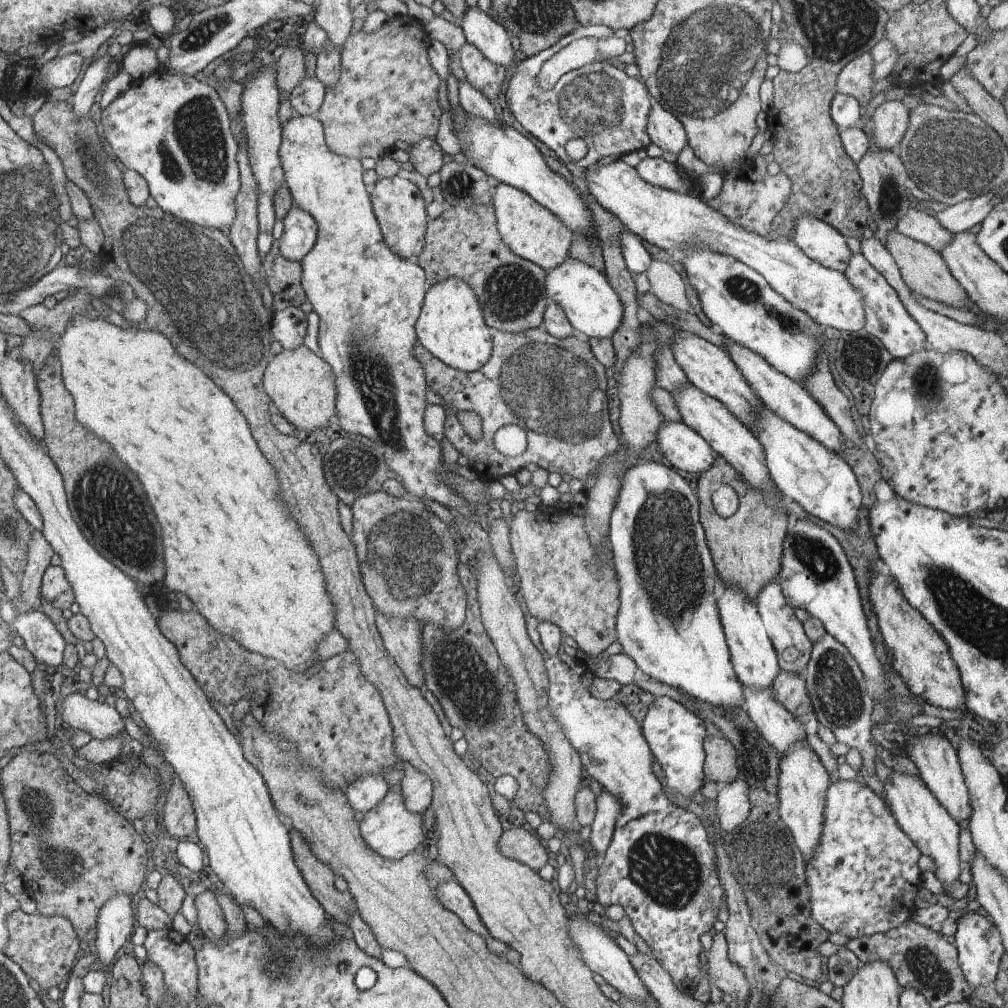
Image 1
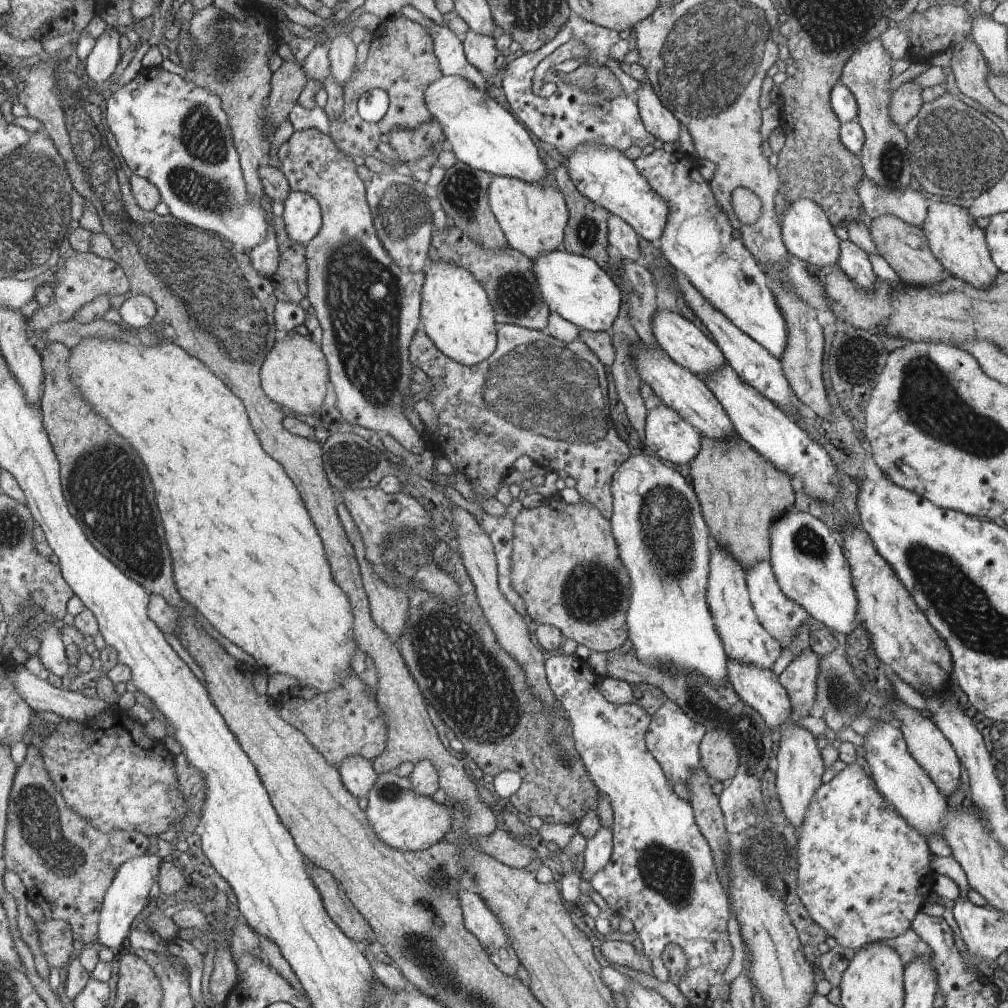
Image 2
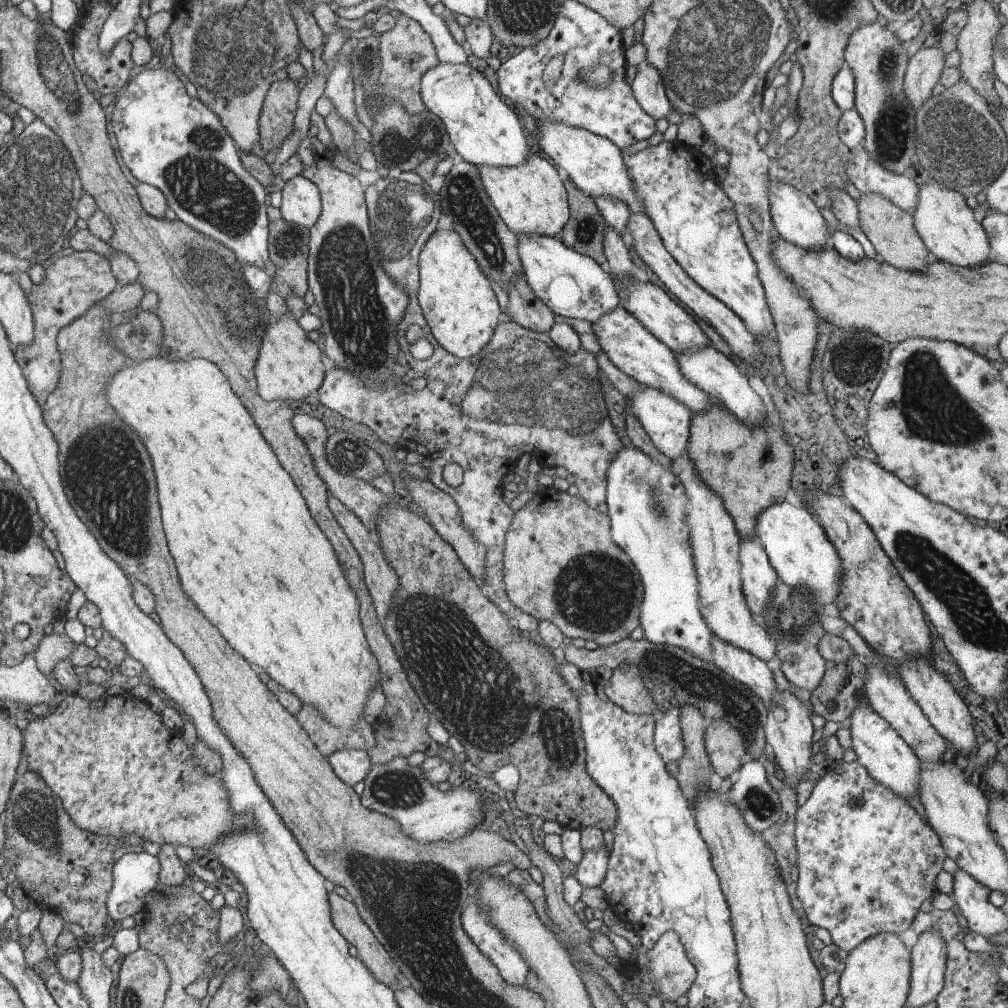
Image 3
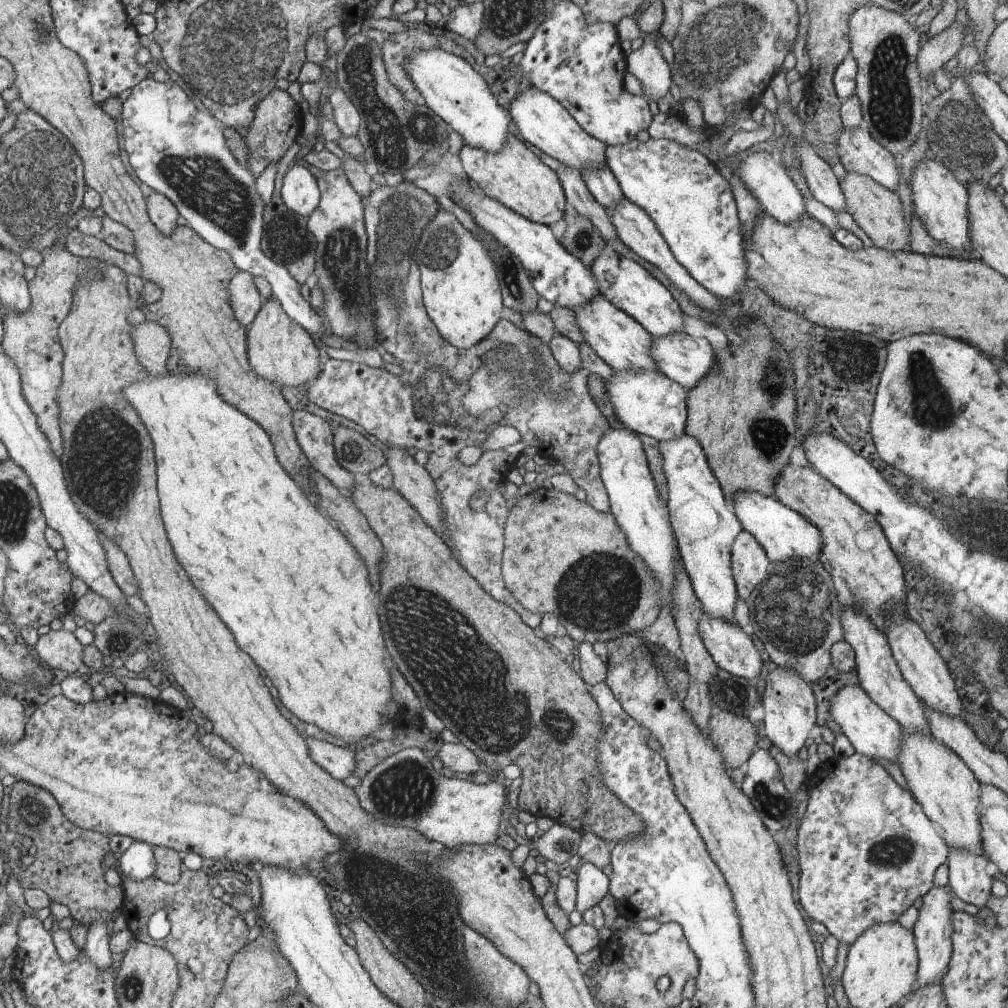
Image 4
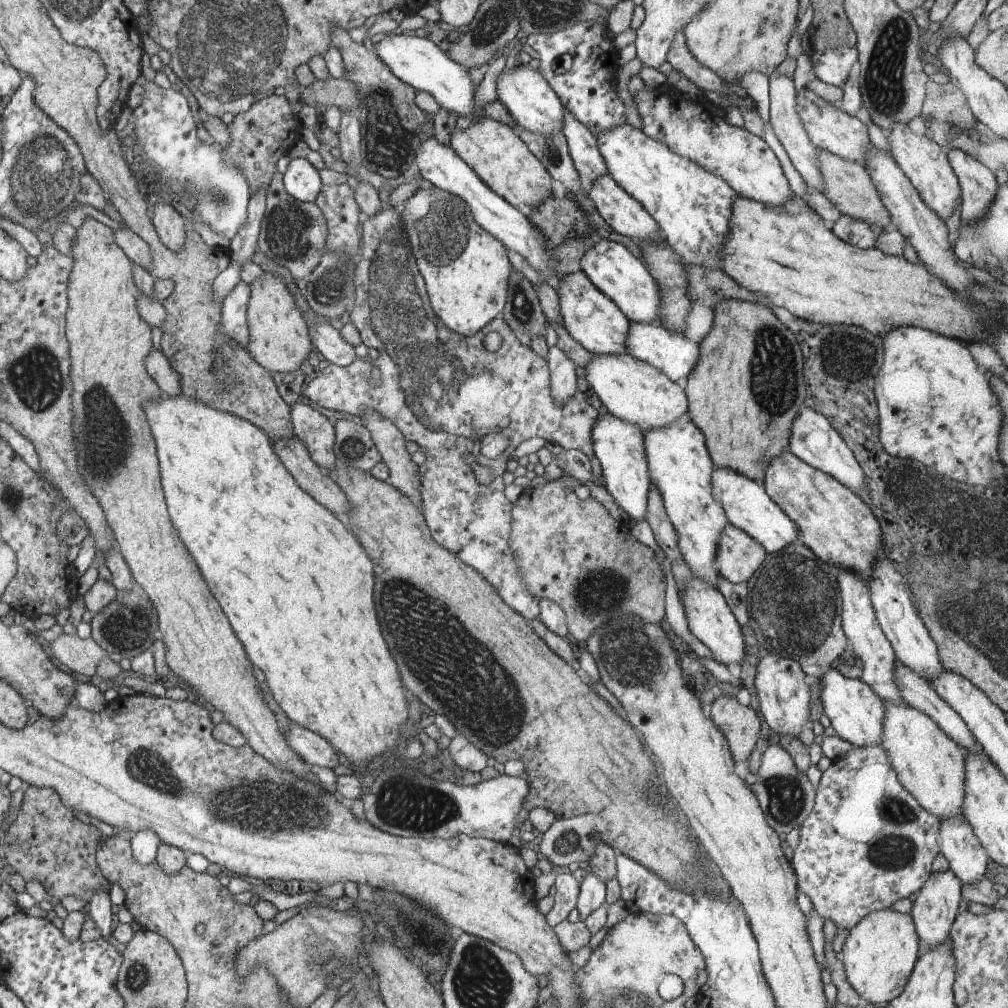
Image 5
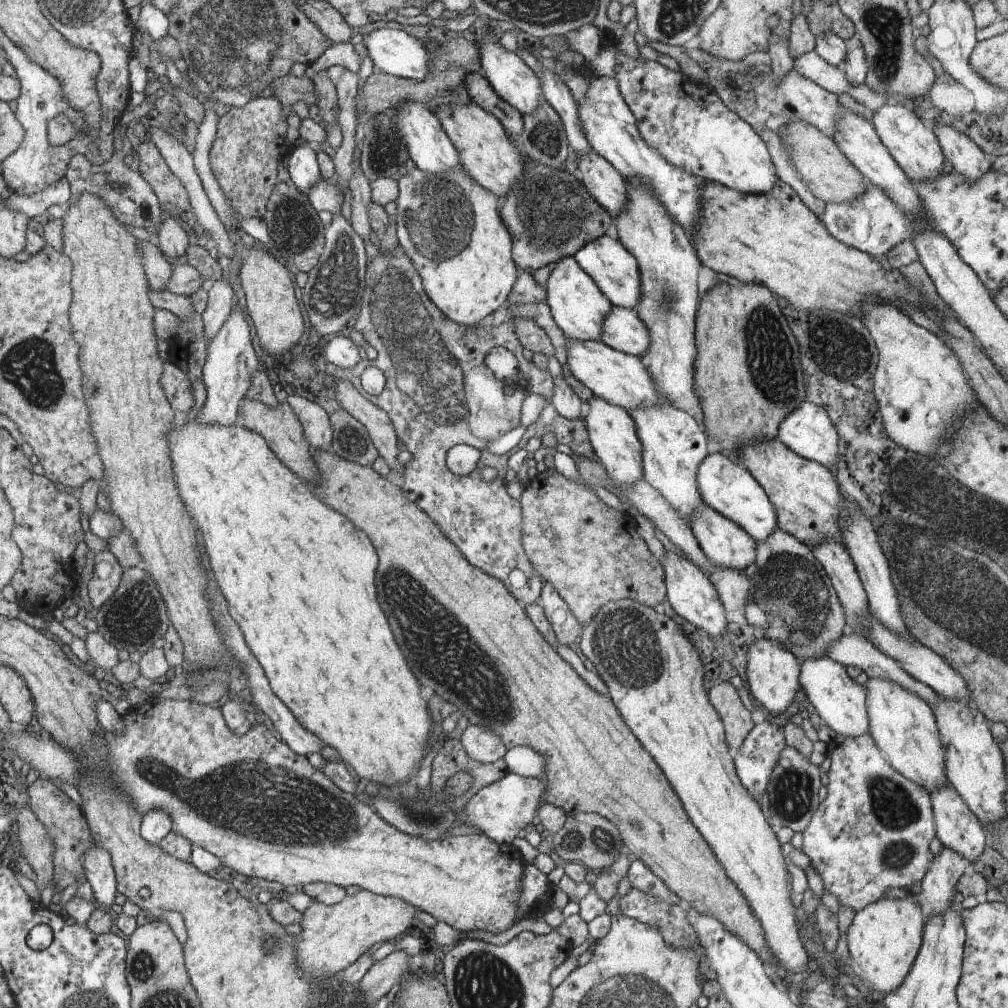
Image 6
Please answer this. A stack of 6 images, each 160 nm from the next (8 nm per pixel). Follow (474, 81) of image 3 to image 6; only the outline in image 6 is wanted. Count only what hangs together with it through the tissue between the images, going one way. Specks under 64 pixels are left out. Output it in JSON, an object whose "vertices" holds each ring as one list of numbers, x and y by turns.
{"vertices":[[396,26,373,29,359,38,370,56,373,66,385,73,404,79,426,78,430,72,430,57,426,46,414,36]]}

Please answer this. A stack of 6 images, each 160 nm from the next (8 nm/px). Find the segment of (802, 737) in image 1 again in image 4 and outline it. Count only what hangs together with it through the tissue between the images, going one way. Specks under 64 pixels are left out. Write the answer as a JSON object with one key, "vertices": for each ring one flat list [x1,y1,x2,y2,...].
{"vertices":[[702,614,700,620,699,632,702,636,702,641,706,650,713,659,713,662,719,669,730,674,748,679,751,682,756,682,763,667,763,661,760,652,750,637,748,629,738,628,732,622,726,620,718,620,718,618,710,618,708,614]]}

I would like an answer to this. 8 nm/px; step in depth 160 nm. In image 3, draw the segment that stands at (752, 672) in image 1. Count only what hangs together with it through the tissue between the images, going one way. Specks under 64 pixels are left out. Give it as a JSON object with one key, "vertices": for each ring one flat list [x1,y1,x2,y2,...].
{"vertices":[[686,450,672,461,669,469,681,482,687,496,685,521,689,526,689,545,698,581,700,612,710,630,722,642,729,642,767,662,778,654,778,644,767,629,754,622,748,608,743,593,739,559,742,538,736,530,735,522,725,509,720,495,701,480]]}

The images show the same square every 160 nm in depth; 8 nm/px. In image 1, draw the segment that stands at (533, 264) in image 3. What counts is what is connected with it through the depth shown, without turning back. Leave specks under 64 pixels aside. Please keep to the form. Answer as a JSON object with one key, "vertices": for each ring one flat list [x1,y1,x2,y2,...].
{"vertices":[[568,258,558,269,547,271,547,292,550,301,560,304,566,318,576,330,591,338,611,339,624,318,624,306,618,292,609,284,607,277,582,260]]}

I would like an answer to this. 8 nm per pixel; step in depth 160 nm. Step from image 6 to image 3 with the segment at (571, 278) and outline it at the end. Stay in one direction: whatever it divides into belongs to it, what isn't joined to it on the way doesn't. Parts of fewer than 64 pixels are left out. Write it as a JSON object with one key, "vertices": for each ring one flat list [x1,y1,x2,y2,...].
{"vertices":[[620,304,609,313,603,314,592,323,596,338,600,343,601,350,607,354,612,364,624,374,633,378,640,385,662,389,662,392,670,394,677,401,682,402,692,412,705,411,710,402,710,396,700,388,696,388,688,380,678,366,674,352,663,342,660,342,637,318,634,318]]}

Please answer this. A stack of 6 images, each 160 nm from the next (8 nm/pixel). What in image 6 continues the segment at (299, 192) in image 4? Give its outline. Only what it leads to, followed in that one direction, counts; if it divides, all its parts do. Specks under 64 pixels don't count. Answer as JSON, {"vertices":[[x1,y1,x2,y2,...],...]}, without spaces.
{"vertices":[[308,142,291,148,288,170,297,188,308,196,310,188,321,178,317,154]]}

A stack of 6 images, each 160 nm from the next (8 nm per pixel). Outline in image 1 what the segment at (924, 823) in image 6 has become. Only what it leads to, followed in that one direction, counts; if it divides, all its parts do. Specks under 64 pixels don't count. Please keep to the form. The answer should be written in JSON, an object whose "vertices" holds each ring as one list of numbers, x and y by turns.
{"vertices":[[835,779,826,792,820,846,806,868,812,918,827,932,840,933,850,939,873,936,900,926,914,912,914,908,903,906,912,906,912,898,922,888,922,871,918,866,920,857,920,850,900,829,885,800,858,780]]}

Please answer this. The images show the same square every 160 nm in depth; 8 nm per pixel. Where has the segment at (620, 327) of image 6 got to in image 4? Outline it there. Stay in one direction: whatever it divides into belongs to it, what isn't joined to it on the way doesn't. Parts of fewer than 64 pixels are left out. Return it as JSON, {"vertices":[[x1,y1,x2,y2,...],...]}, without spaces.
{"vertices":[[674,332,668,336,653,338,651,350,656,366,669,380,680,384,687,392,708,376,708,372,716,366,716,354,706,338,692,338,687,333]]}

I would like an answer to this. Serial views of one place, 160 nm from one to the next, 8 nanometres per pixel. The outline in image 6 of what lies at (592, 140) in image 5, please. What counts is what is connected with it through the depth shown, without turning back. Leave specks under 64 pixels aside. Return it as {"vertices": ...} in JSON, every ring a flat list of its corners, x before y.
{"vertices":[[521,48,520,57,537,74,542,82,543,98,548,101,563,119,567,139,577,156,592,149,585,137,578,116,577,104,566,83,554,72,542,68,539,60,527,48]]}

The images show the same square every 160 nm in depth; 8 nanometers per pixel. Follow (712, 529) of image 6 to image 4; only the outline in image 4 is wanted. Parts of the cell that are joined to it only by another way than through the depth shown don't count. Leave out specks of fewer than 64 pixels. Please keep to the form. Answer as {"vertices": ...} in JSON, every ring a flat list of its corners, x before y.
{"vertices":[[742,530,732,544,732,574,738,597,745,602,769,578,771,561,756,538]]}

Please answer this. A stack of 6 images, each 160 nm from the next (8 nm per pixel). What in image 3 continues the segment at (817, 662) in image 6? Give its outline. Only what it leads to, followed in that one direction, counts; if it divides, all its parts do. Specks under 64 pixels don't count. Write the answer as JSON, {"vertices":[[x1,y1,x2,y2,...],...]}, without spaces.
{"vertices":[[870,704,851,712,850,734,857,761,869,771,870,776,908,800,918,794,921,760,911,746,878,714]]}

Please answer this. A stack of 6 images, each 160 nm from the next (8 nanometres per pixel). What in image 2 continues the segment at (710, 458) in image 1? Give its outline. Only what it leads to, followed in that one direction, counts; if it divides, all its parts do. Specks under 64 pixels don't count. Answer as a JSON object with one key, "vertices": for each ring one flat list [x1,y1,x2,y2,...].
{"vertices":[[664,404,647,412,644,440,656,456,675,465,690,464,702,446,701,434]]}

